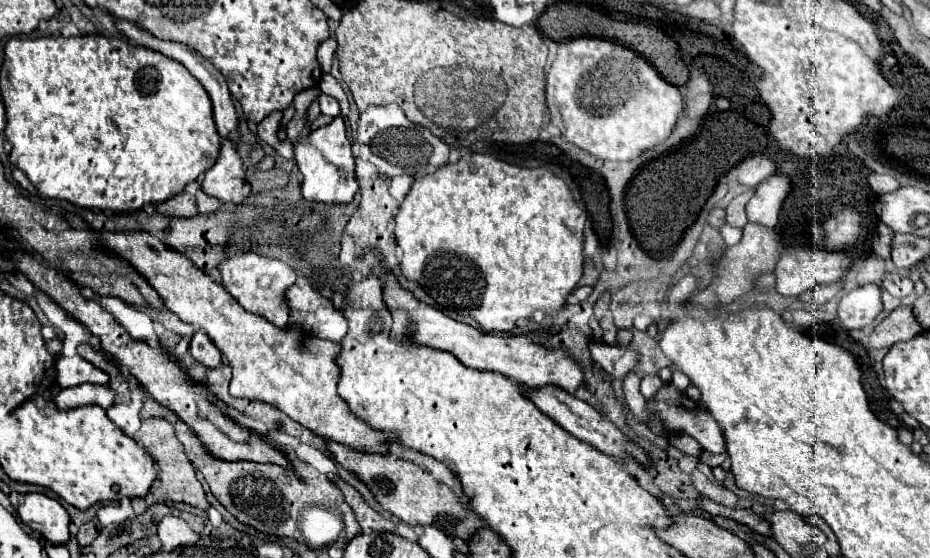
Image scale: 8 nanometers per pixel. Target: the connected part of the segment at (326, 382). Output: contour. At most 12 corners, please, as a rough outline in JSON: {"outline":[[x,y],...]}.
{"outline":[[151,232],[103,250],[207,332],[231,396],[357,452],[379,436],[337,394],[339,344],[247,312]]}

